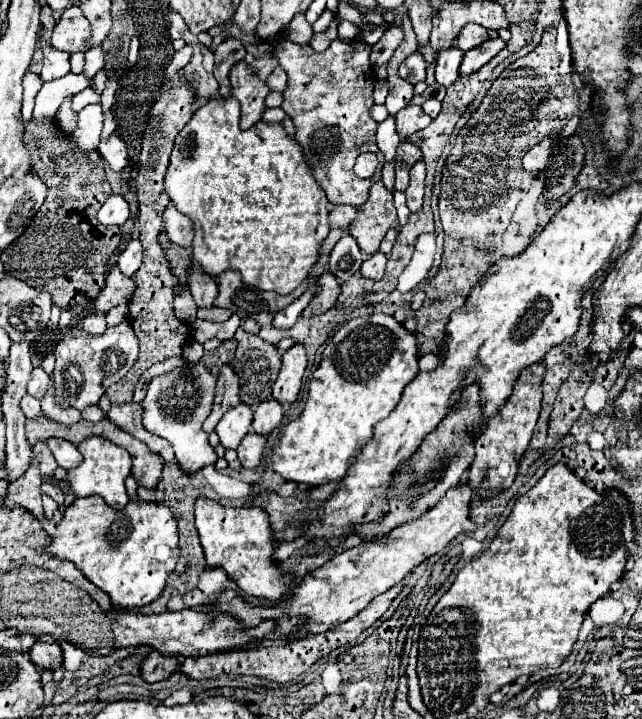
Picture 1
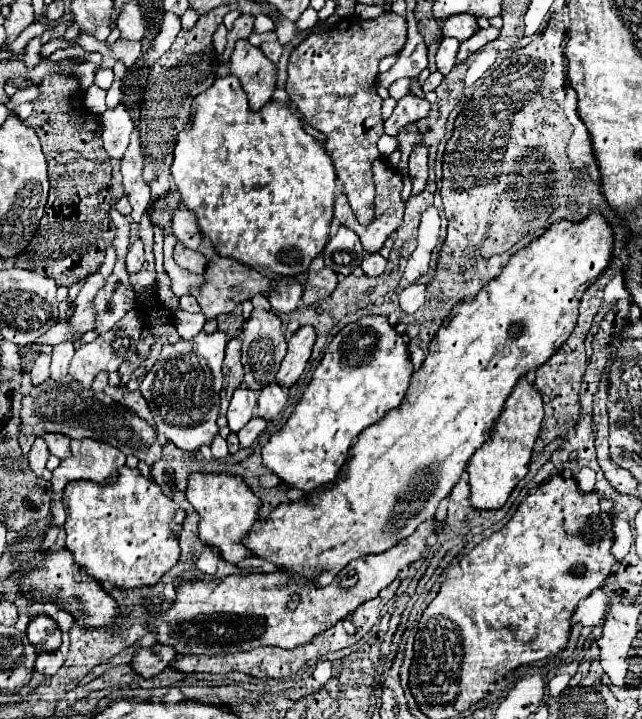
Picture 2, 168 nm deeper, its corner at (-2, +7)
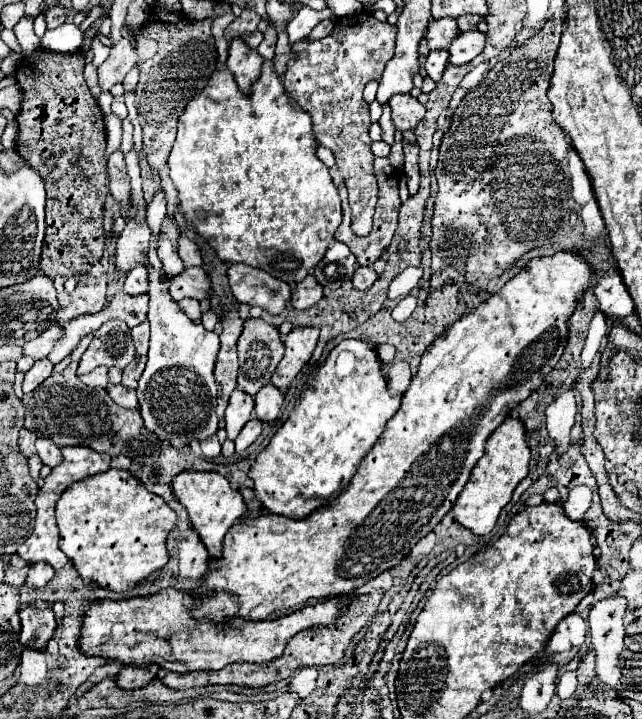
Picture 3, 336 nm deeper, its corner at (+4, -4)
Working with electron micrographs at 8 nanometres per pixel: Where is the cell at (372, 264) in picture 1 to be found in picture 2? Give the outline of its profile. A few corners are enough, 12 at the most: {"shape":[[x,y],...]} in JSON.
{"shape":[[380,253],[366,255],[362,271],[366,275],[382,275],[386,259]]}

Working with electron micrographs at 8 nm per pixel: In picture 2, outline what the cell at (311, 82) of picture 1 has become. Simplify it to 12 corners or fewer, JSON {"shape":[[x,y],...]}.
{"shape":[[350,15],[290,57],[286,93],[326,135],[356,219],[374,213],[378,63],[406,19]]}

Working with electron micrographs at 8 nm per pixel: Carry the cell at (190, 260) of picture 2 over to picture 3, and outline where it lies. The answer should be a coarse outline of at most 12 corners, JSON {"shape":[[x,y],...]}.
{"shape":[[166,218],[158,242],[158,258],[170,278],[184,270],[176,252],[176,222]]}

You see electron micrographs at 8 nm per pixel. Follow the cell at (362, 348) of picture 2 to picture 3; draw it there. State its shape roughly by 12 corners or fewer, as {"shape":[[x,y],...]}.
{"shape":[[342,340],[248,476],[274,514],[342,490],[398,412]]}

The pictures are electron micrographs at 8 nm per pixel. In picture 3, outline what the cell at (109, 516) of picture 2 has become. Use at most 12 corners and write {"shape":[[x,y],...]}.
{"shape":[[110,468],[56,504],[82,580],[130,592],[166,566],[178,516]]}

